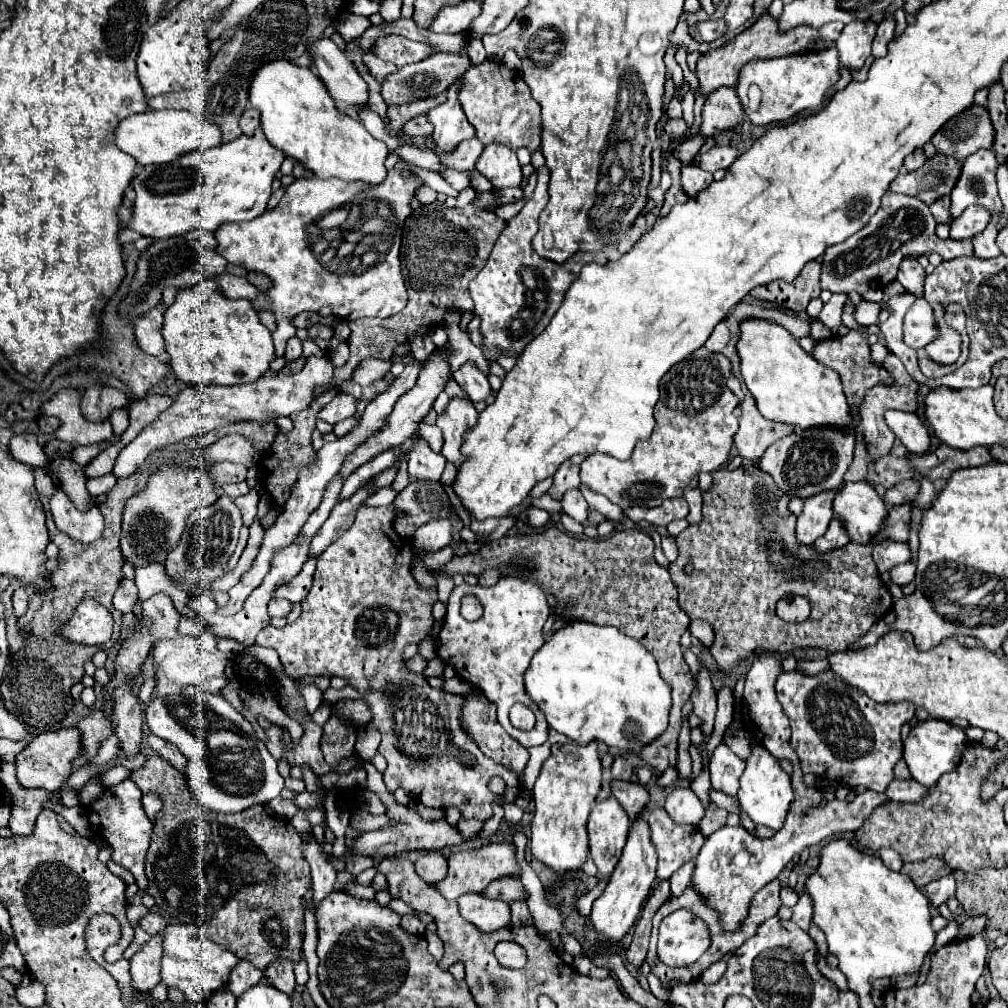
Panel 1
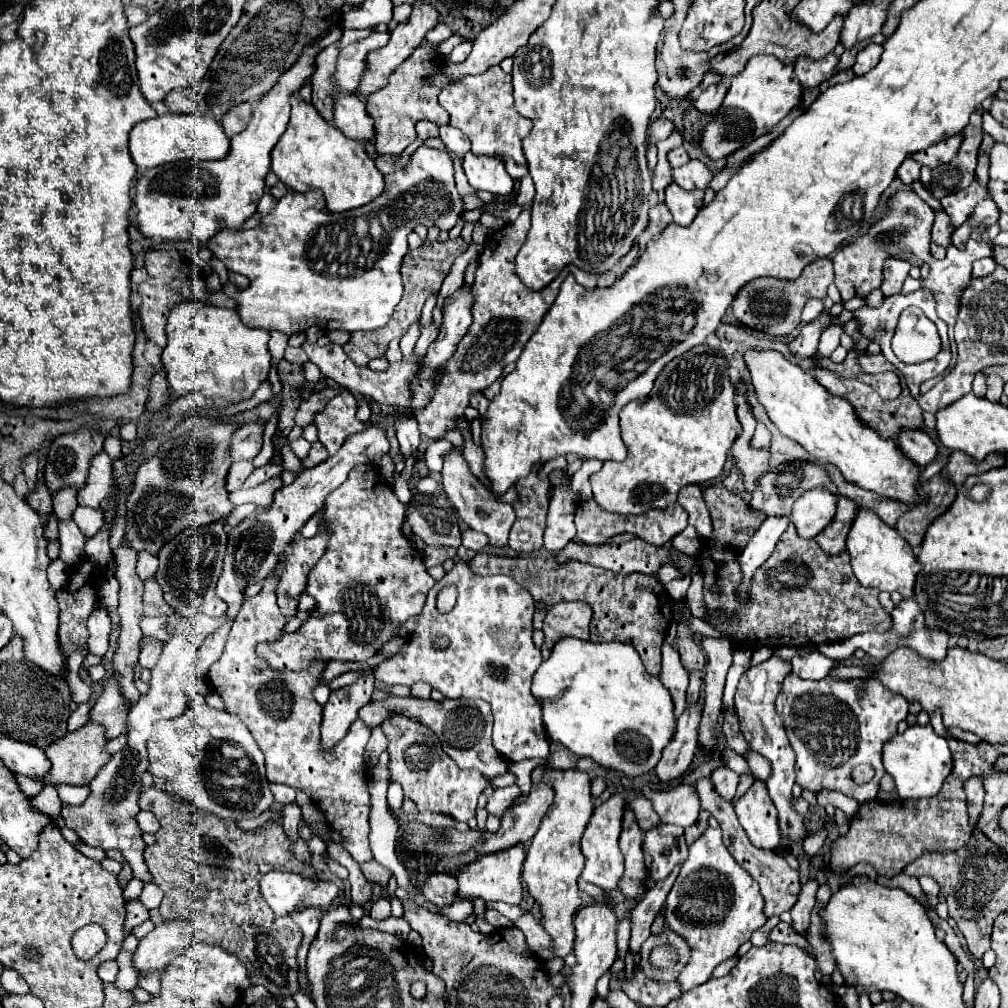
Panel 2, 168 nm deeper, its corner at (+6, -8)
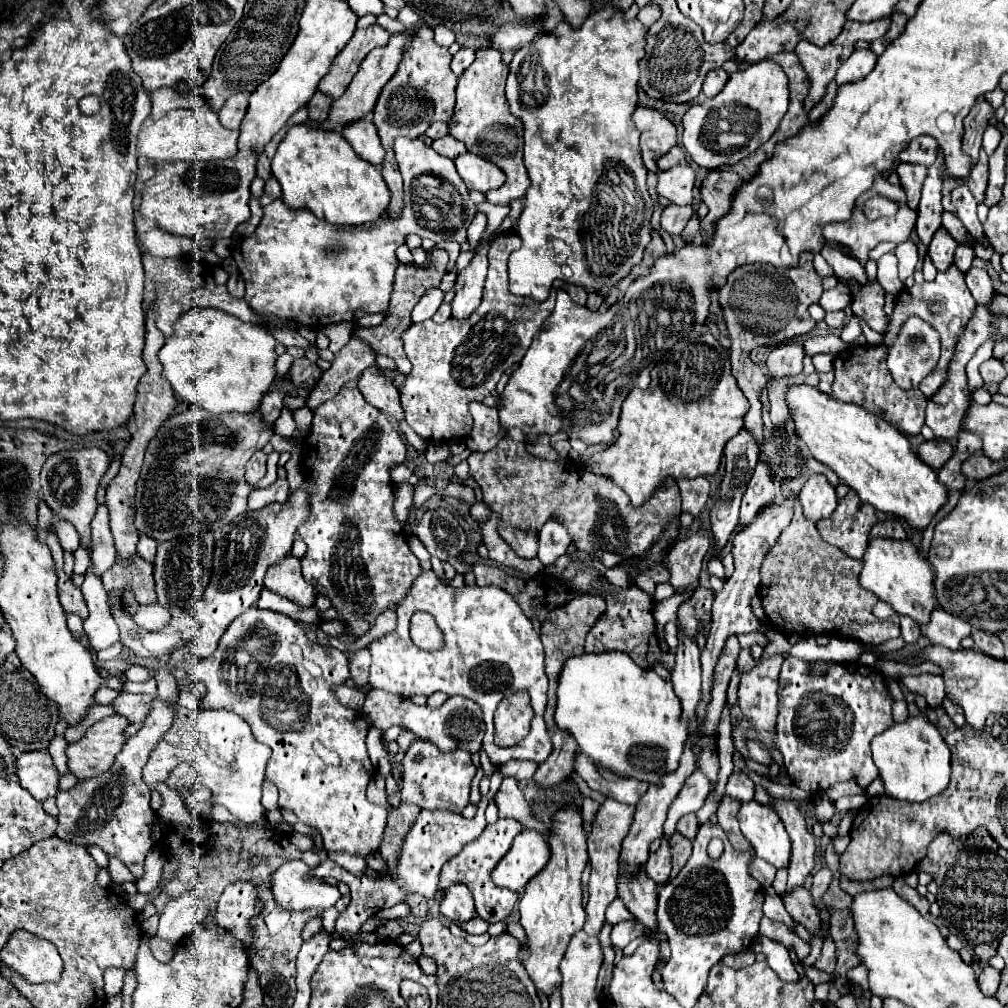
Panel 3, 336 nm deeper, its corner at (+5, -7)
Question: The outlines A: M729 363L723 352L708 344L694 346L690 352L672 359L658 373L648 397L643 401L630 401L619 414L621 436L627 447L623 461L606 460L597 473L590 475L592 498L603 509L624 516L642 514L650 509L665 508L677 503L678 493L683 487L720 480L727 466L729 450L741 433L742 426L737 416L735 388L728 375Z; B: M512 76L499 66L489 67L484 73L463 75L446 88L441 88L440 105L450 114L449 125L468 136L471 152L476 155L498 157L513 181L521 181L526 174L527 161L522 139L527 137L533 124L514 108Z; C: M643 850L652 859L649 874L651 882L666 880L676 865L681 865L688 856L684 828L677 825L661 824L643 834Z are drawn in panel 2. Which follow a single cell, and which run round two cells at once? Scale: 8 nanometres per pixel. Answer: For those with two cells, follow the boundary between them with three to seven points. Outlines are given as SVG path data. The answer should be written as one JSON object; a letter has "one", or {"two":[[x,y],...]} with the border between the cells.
{"A":"one","B":"one","C":"one"}

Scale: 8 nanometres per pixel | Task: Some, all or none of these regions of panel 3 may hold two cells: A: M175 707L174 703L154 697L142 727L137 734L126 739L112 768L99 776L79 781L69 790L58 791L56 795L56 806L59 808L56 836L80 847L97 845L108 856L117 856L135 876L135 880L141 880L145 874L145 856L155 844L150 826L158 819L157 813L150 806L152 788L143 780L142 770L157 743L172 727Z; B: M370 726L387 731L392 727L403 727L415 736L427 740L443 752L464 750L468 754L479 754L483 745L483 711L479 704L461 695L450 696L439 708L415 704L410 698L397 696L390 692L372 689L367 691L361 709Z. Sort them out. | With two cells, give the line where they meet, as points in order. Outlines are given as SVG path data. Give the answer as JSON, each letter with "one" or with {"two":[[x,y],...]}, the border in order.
{"A":"one","B":"one"}

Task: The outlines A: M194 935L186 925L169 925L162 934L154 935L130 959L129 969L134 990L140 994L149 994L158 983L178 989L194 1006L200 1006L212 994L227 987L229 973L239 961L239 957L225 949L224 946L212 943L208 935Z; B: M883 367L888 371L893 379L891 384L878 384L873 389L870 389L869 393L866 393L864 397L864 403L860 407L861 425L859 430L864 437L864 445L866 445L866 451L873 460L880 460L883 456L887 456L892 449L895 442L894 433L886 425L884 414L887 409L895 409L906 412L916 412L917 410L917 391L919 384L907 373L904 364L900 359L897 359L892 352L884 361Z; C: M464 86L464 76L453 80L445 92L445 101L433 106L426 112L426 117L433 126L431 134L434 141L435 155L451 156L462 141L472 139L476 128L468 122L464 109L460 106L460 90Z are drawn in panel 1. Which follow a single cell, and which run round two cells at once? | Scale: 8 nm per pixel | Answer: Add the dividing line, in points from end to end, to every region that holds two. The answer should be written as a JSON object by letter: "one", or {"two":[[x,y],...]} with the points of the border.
{"A":{"two":[[161,934],[159,961],[161,982]]},"B":"one","C":"one"}

